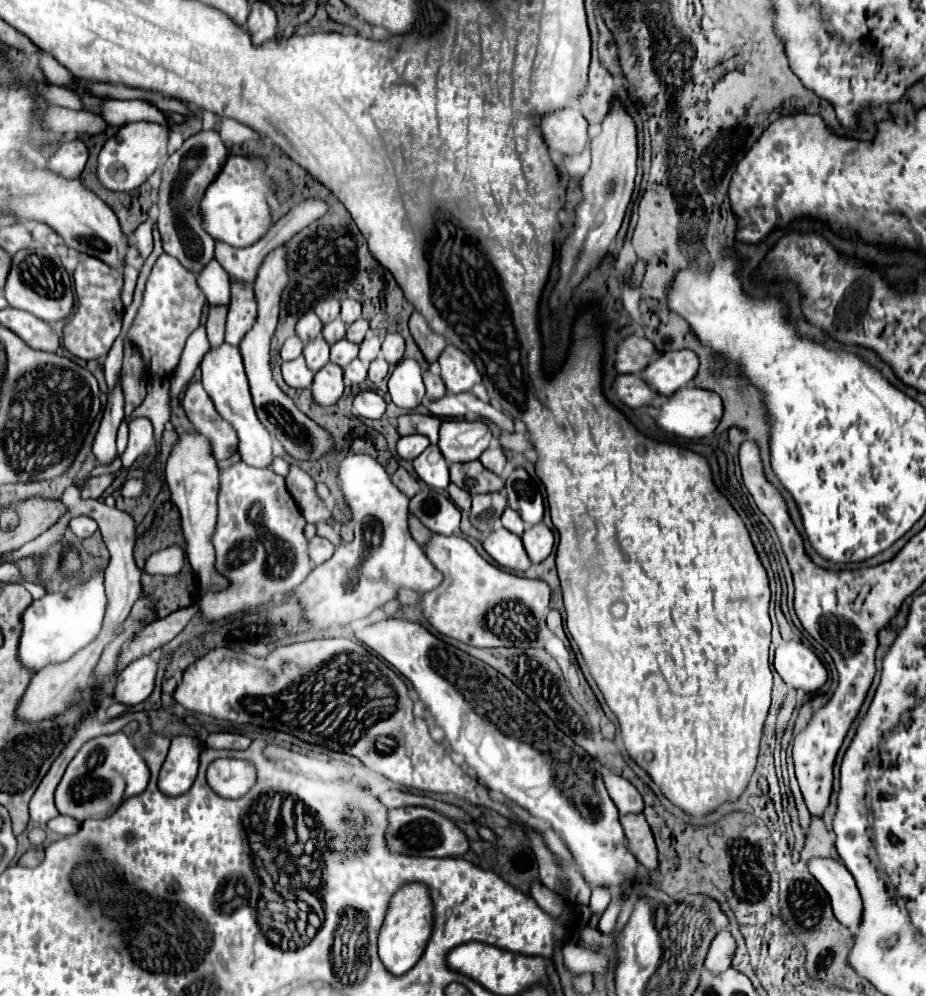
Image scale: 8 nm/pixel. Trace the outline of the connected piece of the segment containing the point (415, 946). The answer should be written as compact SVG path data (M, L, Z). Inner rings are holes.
M413 883L411 887L405 885L393 895L389 913L379 933L379 959L389 973L405 975L419 961L429 941L431 923L433 923L433 913L431 913L431 901L425 885L419 883Z

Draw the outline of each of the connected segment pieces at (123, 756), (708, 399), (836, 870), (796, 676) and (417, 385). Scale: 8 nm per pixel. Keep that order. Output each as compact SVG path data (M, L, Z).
M123 731L113 735L101 735L87 741L69 763L55 791L55 805L59 813L69 815L81 823L87 819L103 819L113 815L113 811L123 803L125 777L133 777L137 783L137 793L141 793L145 791L145 775L149 783L149 767Z
M681 387L659 407L659 415L655 417L655 423L663 431L673 433L677 437L699 439L715 431L715 427L721 421L721 415L723 415L723 405L721 405L719 395L715 395L713 391L697 389L697 387Z
M813 857L807 863L809 873L821 883L831 899L835 917L849 929L857 927L861 917L861 897L853 875L833 857Z
M785 641L775 649L775 669L787 685L809 693L817 691L827 679L823 663L801 641Z
M403 359L397 363L389 377L389 395L401 409L415 409L425 397L425 385L421 379L421 367L415 359Z

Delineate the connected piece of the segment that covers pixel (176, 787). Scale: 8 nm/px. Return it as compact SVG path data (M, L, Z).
M187 735L175 737L171 741L169 755L159 773L159 789L165 795L183 795L189 791L197 777L201 749L203 743Z

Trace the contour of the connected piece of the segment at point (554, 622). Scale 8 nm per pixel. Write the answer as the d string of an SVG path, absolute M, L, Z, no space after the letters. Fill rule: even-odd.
M551 609L549 611L549 615L547 615L547 627L559 637L559 639L567 639L565 637L565 633L563 633L563 623L561 623L561 615L559 615L559 611L557 609Z

